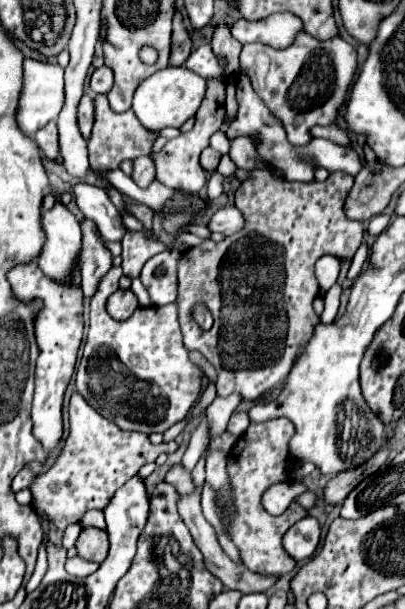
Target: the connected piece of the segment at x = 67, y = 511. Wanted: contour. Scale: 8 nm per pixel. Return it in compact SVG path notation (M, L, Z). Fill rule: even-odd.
M77 392L69 402L69 436L65 446L47 474L35 478L31 486L35 508L55 524L57 530L65 530L69 524L81 522L83 514L91 508L105 510L113 494L139 472L147 462L155 462L161 452L173 452L177 448L175 441L163 442L153 446L149 436L141 432L123 432L99 416Z

